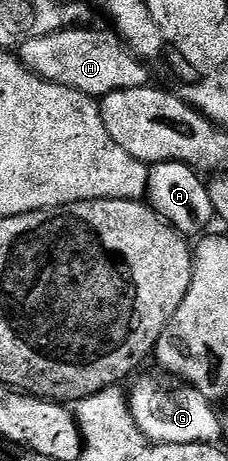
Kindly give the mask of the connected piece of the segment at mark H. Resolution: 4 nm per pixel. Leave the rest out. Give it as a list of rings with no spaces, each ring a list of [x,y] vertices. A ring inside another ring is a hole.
[[[90,28],[62,29],[59,33],[33,37],[17,46],[16,56],[23,67],[32,70],[37,77],[43,77],[52,83],[60,83],[60,87],[72,87],[72,91],[80,91],[95,99],[101,99],[110,93],[125,89],[144,89],[151,84],[150,73],[146,70],[149,68],[139,58],[135,57],[113,32],[110,32],[111,34],[101,33],[98,29]]]

